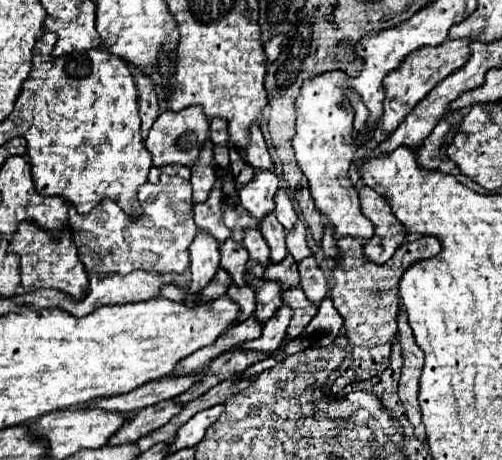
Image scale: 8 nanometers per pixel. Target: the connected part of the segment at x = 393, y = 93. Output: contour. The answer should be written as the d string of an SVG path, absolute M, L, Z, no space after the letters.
M458 38L458 40L448 40L442 42L440 46L424 46L422 50L414 50L414 54L410 54L408 58L404 58L404 62L392 70L386 78L384 78L384 90L386 90L386 98L384 98L384 116L382 116L382 130L386 134L394 132L398 128L398 124L402 122L402 118L406 118L410 114L410 110L440 82L444 80L448 74L452 74L454 70L458 70L460 66L464 66L468 62L468 40L466 38Z

